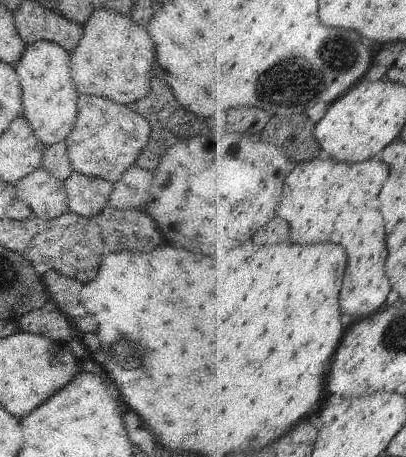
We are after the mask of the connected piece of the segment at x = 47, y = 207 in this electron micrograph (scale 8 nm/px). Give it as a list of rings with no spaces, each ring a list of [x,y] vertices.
[[[42,167],[15,183],[15,194],[30,206],[33,216],[42,220],[54,220],[70,212],[64,181]]]

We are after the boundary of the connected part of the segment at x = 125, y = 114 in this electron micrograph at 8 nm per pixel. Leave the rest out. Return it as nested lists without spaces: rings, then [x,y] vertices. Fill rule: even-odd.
[[[79,95],[76,122],[65,140],[72,170],[116,184],[124,172],[135,164],[138,155],[148,144],[150,133],[151,124],[149,120],[128,108],[127,105],[103,96]]]

